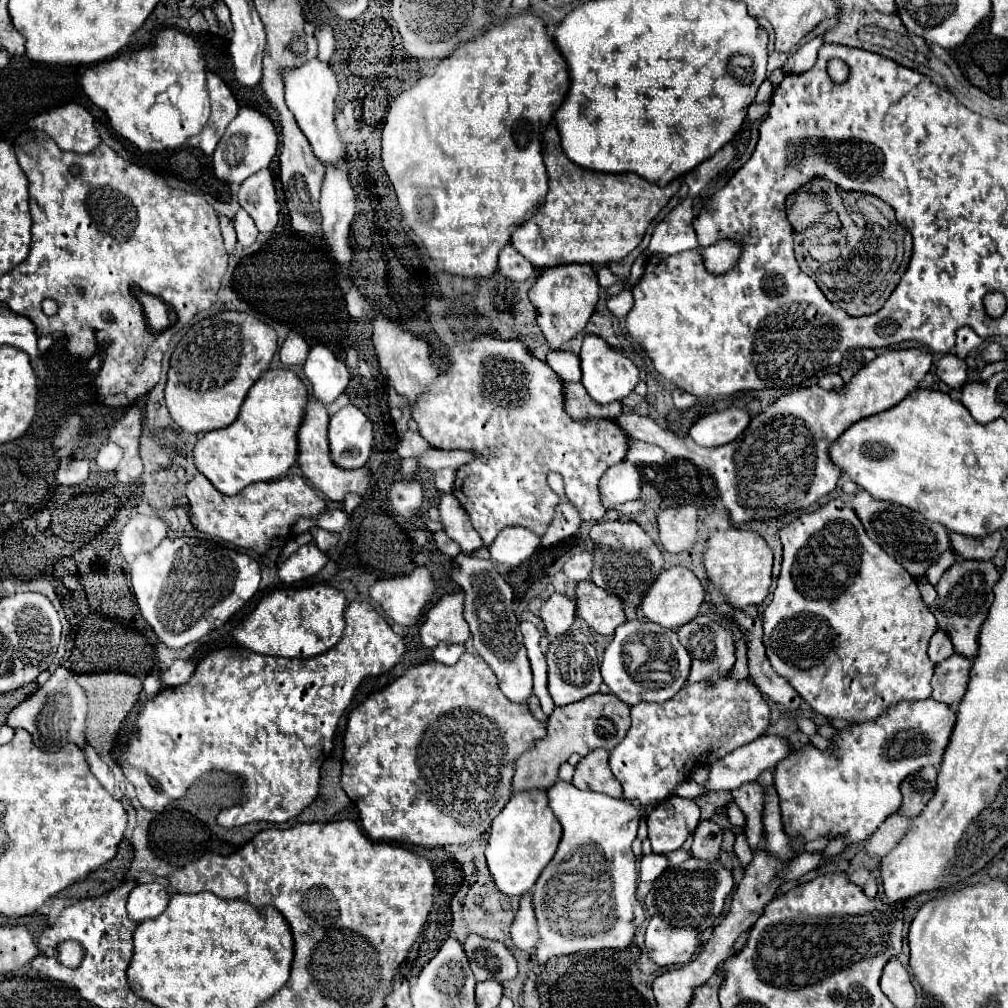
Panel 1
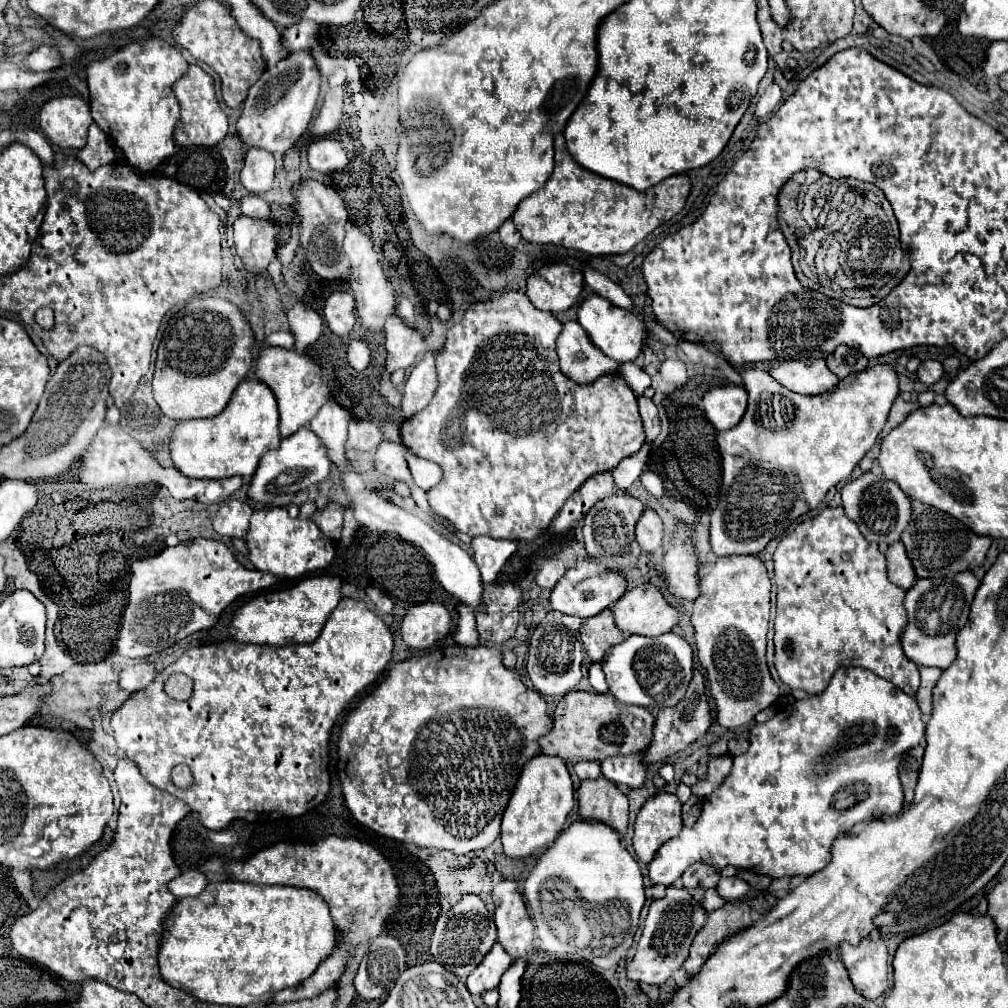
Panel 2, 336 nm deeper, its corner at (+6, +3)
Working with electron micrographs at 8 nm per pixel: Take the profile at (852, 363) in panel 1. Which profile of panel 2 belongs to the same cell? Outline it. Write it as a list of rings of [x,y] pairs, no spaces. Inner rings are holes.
[[[839,346],[835,352],[827,354],[827,366],[833,370],[833,374],[837,378],[845,378],[849,376],[851,372],[855,372],[855,356],[859,352],[855,348],[849,348],[849,346]]]

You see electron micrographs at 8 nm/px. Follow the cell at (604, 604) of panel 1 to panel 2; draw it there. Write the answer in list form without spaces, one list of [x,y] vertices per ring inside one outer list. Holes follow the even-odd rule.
[[[607,608],[599,612],[595,618],[585,618],[581,622],[581,642],[593,662],[599,662],[607,648],[625,640],[623,632],[613,622],[613,612]]]

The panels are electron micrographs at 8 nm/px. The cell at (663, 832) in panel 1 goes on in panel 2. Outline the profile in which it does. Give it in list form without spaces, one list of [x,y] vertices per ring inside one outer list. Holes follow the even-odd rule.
[[[661,792],[645,802],[635,822],[633,848],[641,862],[649,864],[655,852],[681,832],[681,802],[675,794]]]

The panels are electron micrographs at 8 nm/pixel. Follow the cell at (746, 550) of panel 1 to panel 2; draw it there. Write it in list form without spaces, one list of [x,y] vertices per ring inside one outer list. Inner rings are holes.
[[[721,556],[699,580],[699,586],[701,594],[693,602],[691,616],[699,662],[707,670],[719,724],[737,728],[753,722],[757,712],[779,698],[779,686],[771,678],[765,658],[771,582],[765,564],[757,556]]]

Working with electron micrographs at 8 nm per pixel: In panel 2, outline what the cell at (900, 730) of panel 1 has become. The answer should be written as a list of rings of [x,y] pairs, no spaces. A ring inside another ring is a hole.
[[[839,668],[831,680],[831,684],[827,686],[827,690],[819,696],[809,696],[805,700],[797,700],[793,706],[787,706],[783,710],[779,710],[771,720],[767,720],[765,724],[755,724],[751,730],[751,738],[749,738],[749,750],[741,756],[737,756],[733,760],[733,770],[727,776],[727,780],[723,782],[723,786],[711,794],[709,798],[703,798],[703,812],[699,822],[693,828],[683,828],[679,836],[671,838],[669,842],[665,842],[661,846],[661,850],[655,854],[655,858],[649,864],[649,878],[653,884],[663,884],[663,886],[671,886],[675,884],[681,874],[685,872],[685,868],[697,860],[709,862],[715,868],[725,868],[725,866],[737,866],[737,868],[747,868],[759,874],[767,874],[773,878],[783,878],[783,876],[811,876],[819,870],[823,870],[829,860],[831,860],[831,846],[835,842],[835,838],[839,838],[843,832],[851,830],[855,824],[869,820],[869,818],[883,818],[883,816],[897,816],[903,808],[903,792],[901,792],[901,782],[897,776],[897,766],[899,766],[899,756],[903,756],[905,752],[909,752],[911,748],[919,746],[925,738],[925,722],[921,718],[921,710],[915,702],[915,696],[905,694],[903,690],[893,688],[891,682],[887,682],[885,678],[877,676],[875,672],[869,672],[865,668]]]

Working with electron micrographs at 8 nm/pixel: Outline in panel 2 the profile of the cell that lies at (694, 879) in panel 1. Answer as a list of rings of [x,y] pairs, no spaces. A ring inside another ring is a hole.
[[[669,886],[663,898],[653,900],[645,918],[645,928],[637,944],[637,952],[627,966],[627,978],[645,984],[663,984],[677,968],[683,966],[695,934],[705,926],[707,910],[695,900],[687,888]]]

